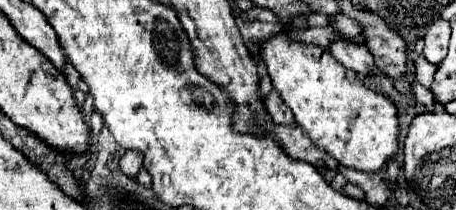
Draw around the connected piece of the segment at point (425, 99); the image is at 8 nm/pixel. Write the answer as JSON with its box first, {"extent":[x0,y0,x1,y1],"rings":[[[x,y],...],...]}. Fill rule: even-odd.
{"extent":[413,86,435,111],"rings":[[[413,86],[413,96],[420,105],[424,106],[427,111],[433,111],[435,108],[435,98],[433,93],[423,86]]]}

